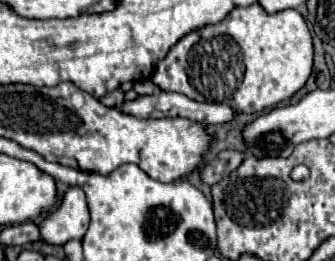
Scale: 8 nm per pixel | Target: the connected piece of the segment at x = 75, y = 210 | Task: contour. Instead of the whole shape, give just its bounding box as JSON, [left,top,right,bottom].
[40,187,88,245]

